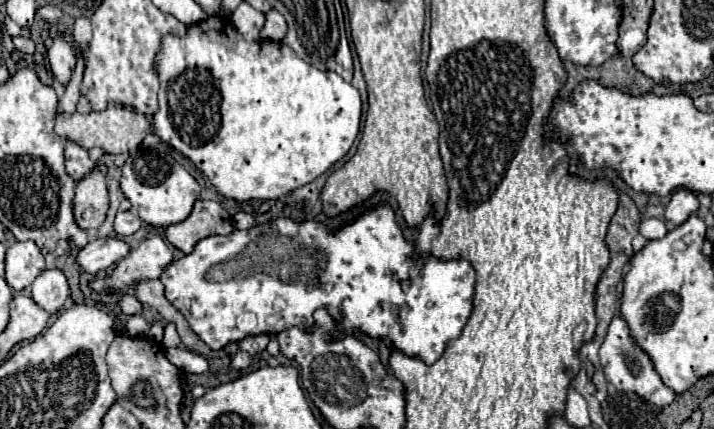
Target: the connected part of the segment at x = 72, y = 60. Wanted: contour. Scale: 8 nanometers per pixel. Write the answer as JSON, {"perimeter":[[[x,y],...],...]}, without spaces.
{"perimeter":[[[64,37],[54,39],[52,47],[48,49],[48,63],[50,63],[50,69],[52,69],[54,77],[62,85],[66,85],[70,81],[70,75],[72,75],[74,65],[76,65],[76,53]]]}

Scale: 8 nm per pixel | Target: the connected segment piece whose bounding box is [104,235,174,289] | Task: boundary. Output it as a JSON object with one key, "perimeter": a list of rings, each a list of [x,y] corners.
{"perimeter":[[[148,235],[148,239],[144,239],[136,249],[132,249],[132,251],[116,265],[114,273],[112,273],[108,279],[104,279],[104,287],[106,287],[106,289],[124,289],[124,287],[128,287],[128,285],[134,285],[134,283],[140,281],[140,279],[158,279],[160,273],[162,273],[162,269],[164,269],[172,259],[174,259],[174,255],[172,255],[172,245],[170,245],[164,237],[160,237],[160,235]]]}

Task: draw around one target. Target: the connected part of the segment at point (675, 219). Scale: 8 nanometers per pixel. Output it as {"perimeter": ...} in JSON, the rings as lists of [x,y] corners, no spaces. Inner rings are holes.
{"perimeter":[[[680,189],[680,191],[676,191],[672,195],[670,203],[666,205],[666,213],[664,215],[666,215],[666,221],[670,225],[678,227],[678,225],[682,225],[696,211],[698,211],[696,195],[692,191],[688,191],[688,189]]]}

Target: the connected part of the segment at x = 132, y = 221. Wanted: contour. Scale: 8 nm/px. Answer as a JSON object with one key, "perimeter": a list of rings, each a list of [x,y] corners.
{"perimeter":[[[124,211],[124,213],[116,215],[114,231],[118,235],[132,235],[132,233],[136,233],[140,229],[140,225],[142,225],[142,221],[134,211]]]}

